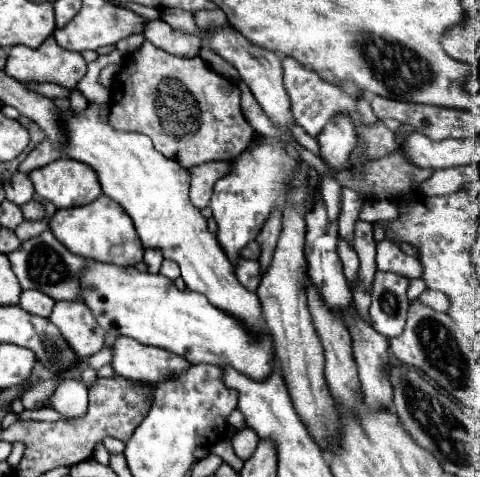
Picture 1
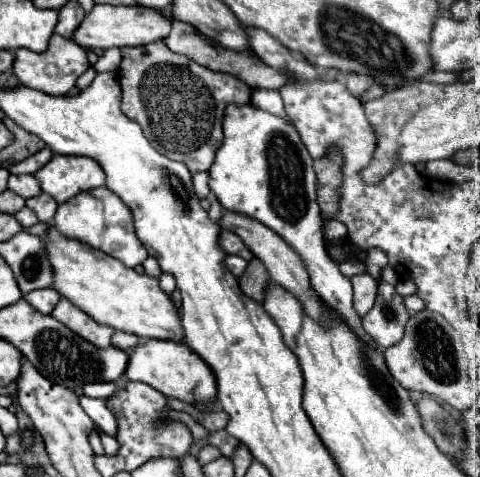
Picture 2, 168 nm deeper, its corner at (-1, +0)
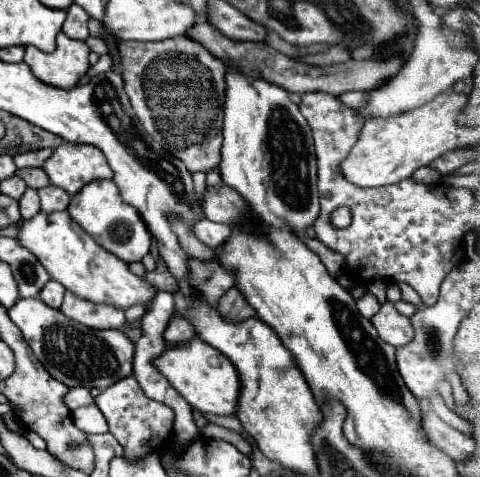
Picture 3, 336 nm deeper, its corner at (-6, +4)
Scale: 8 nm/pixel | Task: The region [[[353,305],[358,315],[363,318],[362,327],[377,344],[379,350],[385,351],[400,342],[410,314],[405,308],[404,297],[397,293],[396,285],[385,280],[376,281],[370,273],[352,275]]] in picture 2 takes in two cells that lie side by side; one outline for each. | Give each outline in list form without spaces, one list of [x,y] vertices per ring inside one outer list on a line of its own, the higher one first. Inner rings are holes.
[[[370,273],[352,275],[350,279],[353,289],[353,305],[358,315],[365,316],[377,297],[378,281]]]
[[[380,280],[375,305],[362,316],[362,327],[378,349],[385,351],[401,341],[409,317],[404,297],[397,293],[396,285]]]

